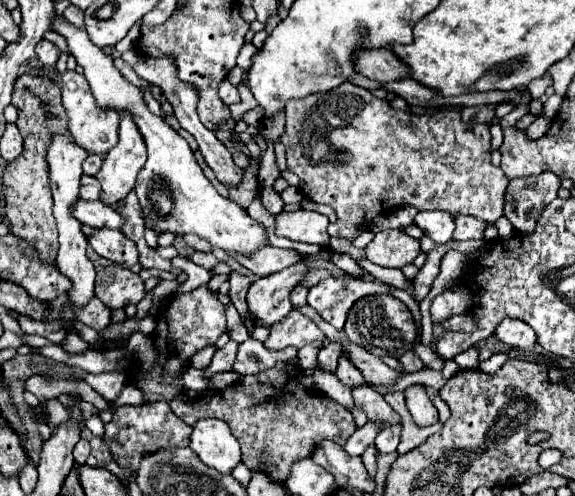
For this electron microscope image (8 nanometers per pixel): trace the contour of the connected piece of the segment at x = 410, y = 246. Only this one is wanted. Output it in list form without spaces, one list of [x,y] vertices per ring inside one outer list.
[[[381,230],[375,234],[365,252],[367,258],[377,266],[403,268],[413,264],[413,260],[421,254],[421,244],[403,230]]]

